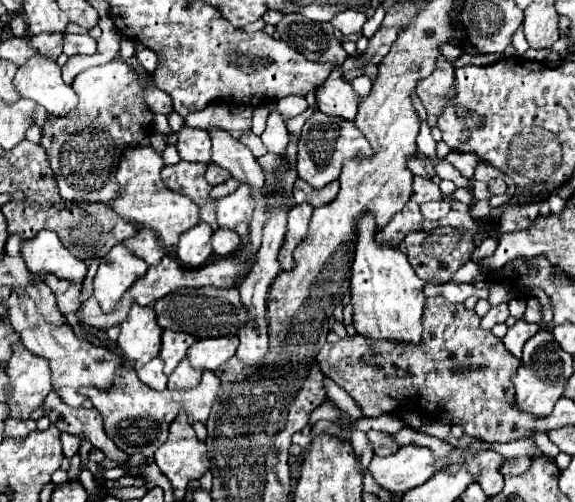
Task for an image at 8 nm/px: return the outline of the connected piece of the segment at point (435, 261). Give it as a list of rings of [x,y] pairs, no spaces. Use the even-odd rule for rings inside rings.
[[[441,227],[437,231],[413,231],[413,233],[407,233],[405,249],[407,249],[407,257],[409,257],[415,273],[423,281],[439,279],[441,283],[447,283],[447,281],[451,281],[453,273],[471,259],[471,253],[475,249],[475,241],[469,239],[467,233],[465,233],[465,239],[463,239],[463,233],[459,229]]]

